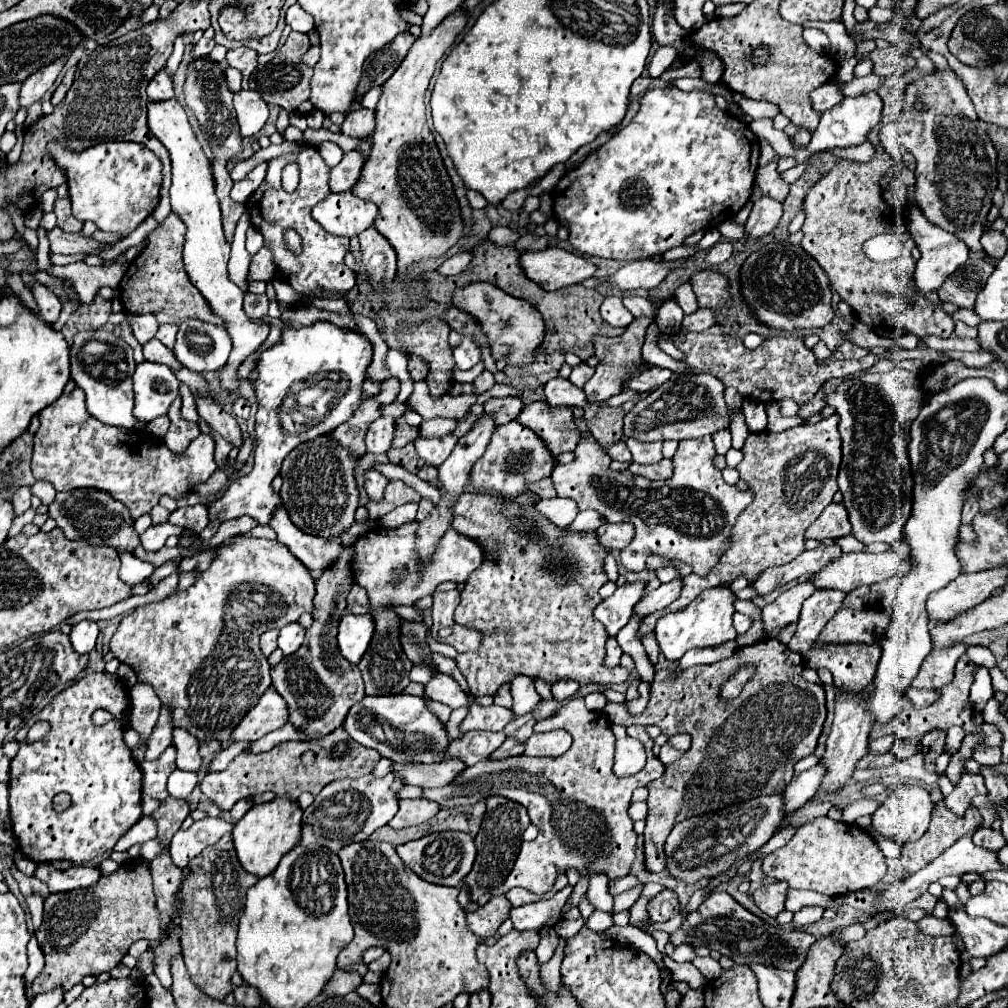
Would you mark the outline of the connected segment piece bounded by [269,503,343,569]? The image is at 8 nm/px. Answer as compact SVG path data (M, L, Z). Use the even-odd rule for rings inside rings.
M283 503L277 505L277 513L273 513L269 525L277 533L277 541L283 543L309 569L327 569L329 565L337 563L343 553L343 543L339 537L325 541L323 537L313 537L297 529L293 521L289 521Z

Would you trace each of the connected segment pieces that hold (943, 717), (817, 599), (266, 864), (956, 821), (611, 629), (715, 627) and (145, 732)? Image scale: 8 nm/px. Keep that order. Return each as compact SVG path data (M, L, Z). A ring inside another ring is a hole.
M963 655L963 657L957 661L957 667L955 667L955 679L953 679L949 685L945 685L943 689L939 689L939 697L937 697L935 703L931 703L931 705L925 707L925 709L915 709L915 707L907 701L905 707L903 707L903 711L899 713L899 717L897 717L895 721L891 721L891 723L887 723L887 725L883 725L883 727L873 727L869 737L871 737L871 739L877 739L877 737L883 737L883 735L887 735L887 733L893 733L893 735L897 735L897 739L921 739L921 737L923 737L927 731L931 731L931 729L943 729L943 731L947 731L947 729L953 727L953 725L961 725L965 731L983 731L983 733L985 733L985 741L983 741L985 746L1000 746L1003 735L995 725L984 723L977 727L977 725L971 723L969 687L971 687L971 683L973 683L973 669L975 669L975 663L973 663L967 655Z
M817 589L802 605L797 631L787 643L789 649L805 655L811 649L811 643L821 633L823 625L841 609L845 593L839 589Z
M275 797L273 801L253 805L243 819L235 823L233 843L239 857L239 863L253 875L265 877L273 873L281 857L293 849L301 839L301 807L297 801L289 801L289 797Z
M941 799L933 809L933 819L929 829L915 843L905 843L901 849L901 865L915 873L937 859L945 849L959 841L961 835L973 833L981 825L981 813L975 805L969 805L965 815L955 815Z
M641 581L619 585L611 597L603 599L595 607L593 619L603 623L609 635L617 635L619 629L623 629L627 625L631 611L633 611L633 605L641 599L643 587L645 587L645 583L641 583Z
M729 585L723 587L711 587L705 589L697 599L691 601L681 613L667 613L663 615L655 625L655 637L659 641L659 647L663 655L669 661L679 661L685 651L695 647L715 647L725 641L733 641L737 637L731 617L735 613L735 601L737 595L731 591Z
M137 681L131 689L131 727L139 731L139 735L143 737L143 747L133 751L133 757L137 761L143 761L145 755L145 745L147 745L147 737L153 729L153 725L157 723L159 717L159 707L161 707L161 699L157 697L157 693L153 693L151 685L145 685L141 681Z

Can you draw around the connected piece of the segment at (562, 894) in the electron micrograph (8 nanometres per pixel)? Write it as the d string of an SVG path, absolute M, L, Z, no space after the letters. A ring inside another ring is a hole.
M568 885L549 900L540 900L522 907L512 908L509 918L518 931L539 931L544 927L555 926L573 887Z

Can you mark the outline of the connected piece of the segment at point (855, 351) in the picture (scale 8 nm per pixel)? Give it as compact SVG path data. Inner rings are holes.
M845 341L837 351L833 353L833 355L826 359L826 360L817 360L819 365L828 364L830 361L833 360L849 360L849 359L860 359L868 354L868 349L861 348L856 344ZM840 357L840 359L839 359Z

